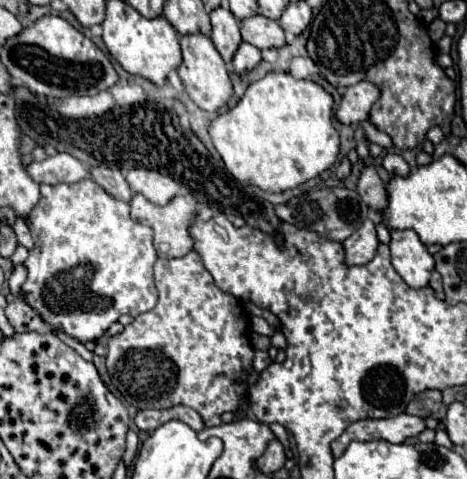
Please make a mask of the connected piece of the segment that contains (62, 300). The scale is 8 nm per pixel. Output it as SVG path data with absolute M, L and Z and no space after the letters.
M91 179L41 185L41 199L25 221L35 245L23 263L27 267L27 281L21 289L29 293L25 301L37 309L51 327L61 327L81 343L97 341L105 329L119 319L119 315L129 313L131 317L137 317L155 307L157 289L153 285L153 263L157 261L157 253L153 249L153 231L129 217L129 203L107 195Z

